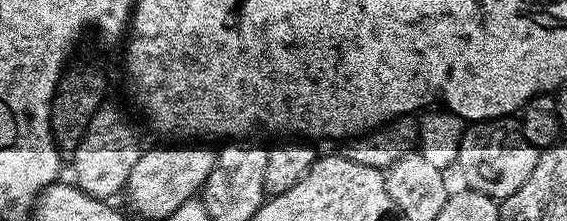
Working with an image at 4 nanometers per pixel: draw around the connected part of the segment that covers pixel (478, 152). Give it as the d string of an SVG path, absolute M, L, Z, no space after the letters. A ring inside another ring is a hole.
M478 122L467 127L462 134L456 165L457 171L462 171L469 191L488 194L499 202L516 194L516 190L528 182L528 174L536 170L539 153L539 149L533 148L524 138L517 123L506 123L510 122Z

